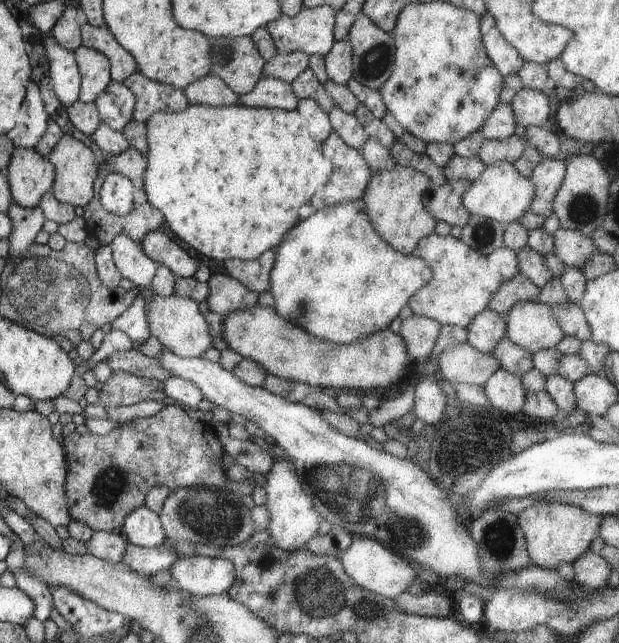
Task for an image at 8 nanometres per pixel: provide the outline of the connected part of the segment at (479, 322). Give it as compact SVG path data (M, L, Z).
M484 309L467 326L467 343L483 353L492 353L507 333L507 322L503 315Z

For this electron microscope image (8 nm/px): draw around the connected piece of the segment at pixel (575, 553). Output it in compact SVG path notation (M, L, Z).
M538 502L516 516L533 565L550 570L557 570L562 564L573 565L578 562L580 556L588 552L592 540L600 536L599 529L603 518L592 516L580 506L558 502Z

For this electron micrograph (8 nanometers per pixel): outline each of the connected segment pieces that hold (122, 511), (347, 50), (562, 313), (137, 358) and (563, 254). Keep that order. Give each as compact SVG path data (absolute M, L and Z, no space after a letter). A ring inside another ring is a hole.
M165 406L154 416L149 416L148 418L134 419L124 424L120 424L118 428L114 428L112 432L104 435L96 435L93 433L86 433L84 435L78 434L76 431L69 436L64 437L64 450L67 451L68 456L68 480L67 480L67 490L68 490L68 514L71 515L72 520L78 520L78 522L84 522L88 527L92 528L93 531L106 531L106 532L120 532L123 528L124 521L127 520L128 514L136 508L145 505L145 497L149 490L155 486L167 487L171 492L176 492L176 490L182 490L184 488L194 488L194 487L208 487L208 488L218 488L220 490L228 490L232 494L236 494L240 497L244 495L250 496L254 492L254 484L251 480L244 480L244 482L232 481L226 476L224 476L224 468L222 468L222 444L218 438L214 438L213 428L210 428L210 424L206 426L204 421L200 418L194 416L188 409L180 408L180 406Z
M348 40L336 41L323 57L328 78L346 85L353 77L353 50Z
M569 300L555 304L551 306L551 313L555 315L555 319L566 336L579 338L581 341L591 338L590 325L579 304Z
M136 349L113 352L105 362L112 371L124 371L137 377L156 379L161 383L176 377L172 372L162 368L159 360L148 357Z
M560 227L553 235L554 254L566 267L582 269L583 264L599 250L589 236Z

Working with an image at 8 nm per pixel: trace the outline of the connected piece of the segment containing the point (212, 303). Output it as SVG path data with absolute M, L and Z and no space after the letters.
M213 274L207 282L210 294L206 299L208 308L225 317L235 310L246 310L258 303L258 293L246 288L227 274Z

